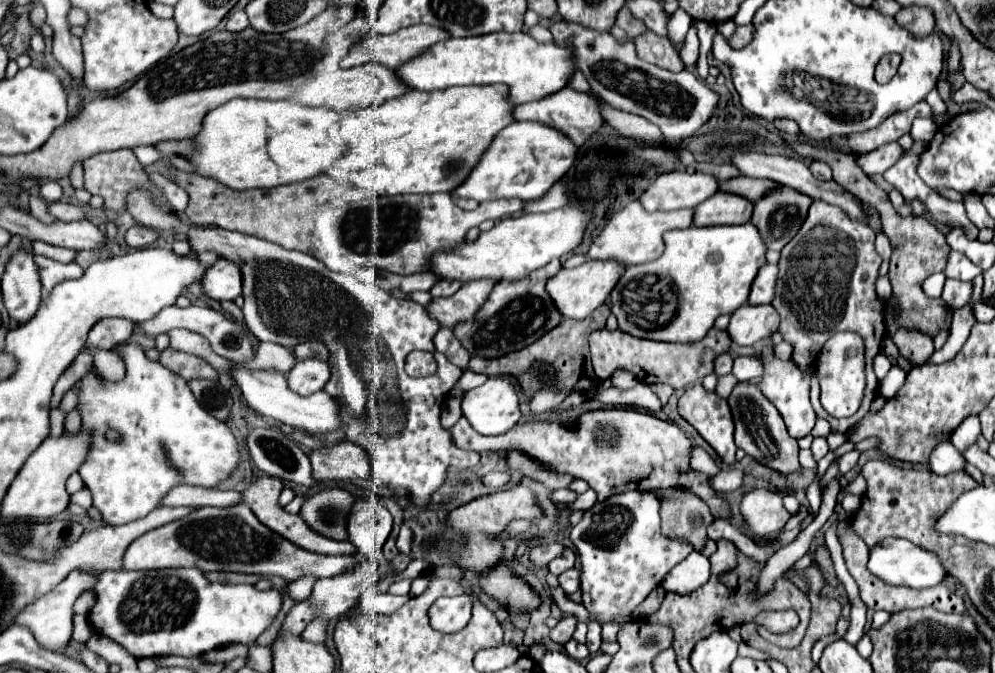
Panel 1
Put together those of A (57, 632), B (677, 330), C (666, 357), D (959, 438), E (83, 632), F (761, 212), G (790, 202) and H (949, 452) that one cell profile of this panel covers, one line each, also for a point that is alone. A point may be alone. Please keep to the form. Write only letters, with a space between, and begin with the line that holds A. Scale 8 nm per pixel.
A
B
C
D
E
F G
H

